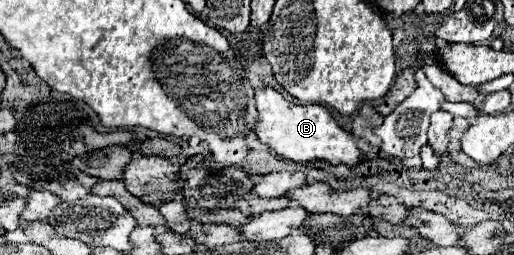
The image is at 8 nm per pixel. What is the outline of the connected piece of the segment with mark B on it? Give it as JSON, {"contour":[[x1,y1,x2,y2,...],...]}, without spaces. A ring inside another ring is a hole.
{"contour":[[260,87,254,91,258,109,254,133,280,157,296,163,324,159,334,165,336,163,356,165,362,161,362,151,358,149,356,139,352,139,342,127,338,127,338,123,324,105,296,105,294,101,288,101,282,93,278,93,272,87]]}

